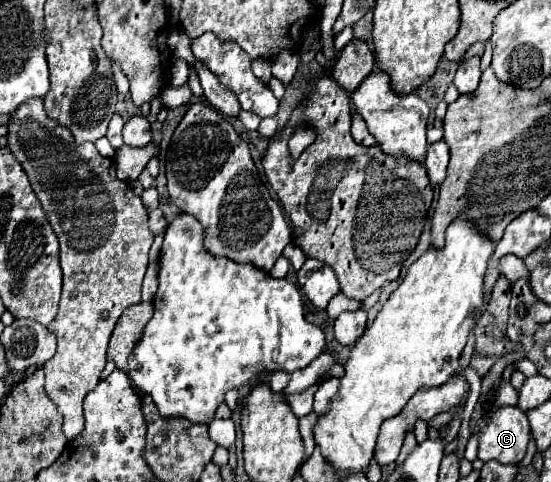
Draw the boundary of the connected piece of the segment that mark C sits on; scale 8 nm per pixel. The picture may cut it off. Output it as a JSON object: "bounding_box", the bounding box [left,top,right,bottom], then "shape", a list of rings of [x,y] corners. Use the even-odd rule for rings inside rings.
{"bounding_box":[474,406,530,465],"shape":[[[518,406],[490,410],[488,420],[480,420],[474,430],[480,430],[478,458],[482,462],[498,460],[503,465],[519,464],[526,456],[530,426],[526,414]]]}

